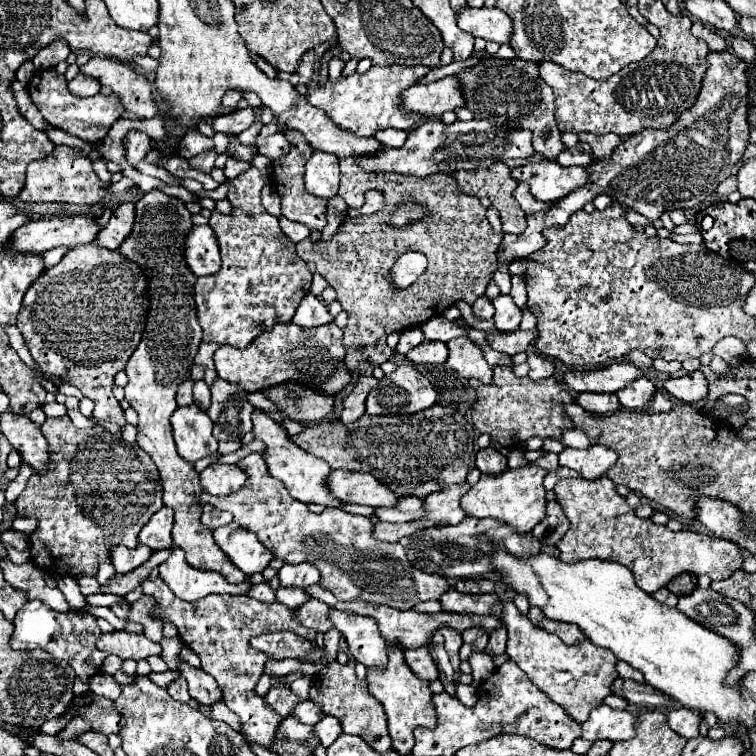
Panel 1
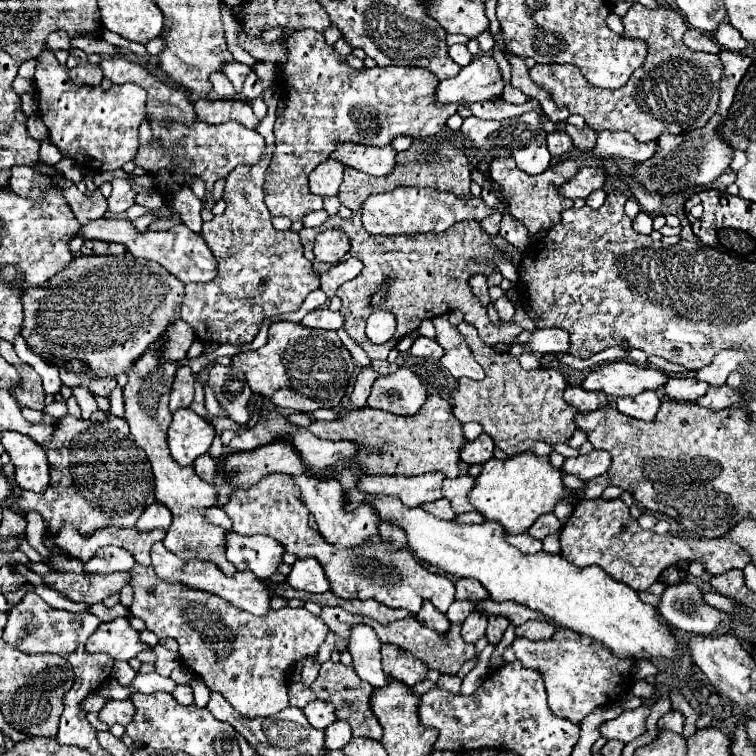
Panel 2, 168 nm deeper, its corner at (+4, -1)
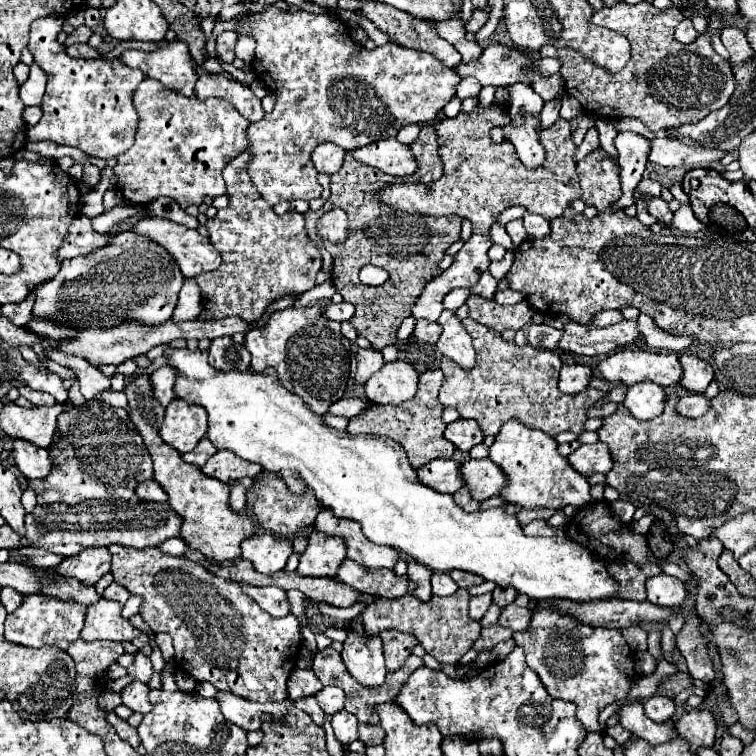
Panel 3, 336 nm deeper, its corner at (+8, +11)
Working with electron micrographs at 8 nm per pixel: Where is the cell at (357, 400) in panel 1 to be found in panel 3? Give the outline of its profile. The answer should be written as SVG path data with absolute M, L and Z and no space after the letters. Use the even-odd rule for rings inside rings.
M359 350L357 352L355 382L357 384L365 384L371 374L375 374L377 370L381 370L383 364L385 364L385 360L383 360L383 356L381 356L379 350Z

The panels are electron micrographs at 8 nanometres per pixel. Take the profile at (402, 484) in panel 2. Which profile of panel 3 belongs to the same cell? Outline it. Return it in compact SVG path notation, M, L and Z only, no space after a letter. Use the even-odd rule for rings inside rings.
M431 460L431 464L417 468L415 472L419 482L435 492L453 494L463 486L463 480L459 480L459 464L455 460Z

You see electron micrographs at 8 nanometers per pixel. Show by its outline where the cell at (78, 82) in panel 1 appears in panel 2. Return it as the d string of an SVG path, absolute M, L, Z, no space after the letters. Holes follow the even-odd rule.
M79 62L73 70L71 70L71 80L79 86L99 86L103 80L103 72L99 64L91 64L91 62Z

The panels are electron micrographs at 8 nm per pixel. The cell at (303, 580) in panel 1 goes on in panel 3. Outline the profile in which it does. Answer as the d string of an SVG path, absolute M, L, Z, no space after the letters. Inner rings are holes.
M313 532L309 544L299 558L297 572L303 576L335 576L339 564L345 560L345 542L341 538Z

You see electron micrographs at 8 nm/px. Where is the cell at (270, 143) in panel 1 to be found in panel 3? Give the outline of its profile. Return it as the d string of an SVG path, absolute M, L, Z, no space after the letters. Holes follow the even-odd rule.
M145 78L137 86L133 102L139 112L137 138L133 148L123 152L113 168L125 200L147 204L159 196L169 196L181 208L187 208L191 204L199 206L205 196L225 194L221 172L229 160L247 148L249 122L225 100L209 98L199 102L195 96L185 98L161 88L159 80L153 78Z

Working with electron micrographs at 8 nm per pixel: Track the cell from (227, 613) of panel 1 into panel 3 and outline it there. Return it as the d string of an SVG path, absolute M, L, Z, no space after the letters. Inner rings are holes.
M109 546L113 556L111 574L113 582L125 586L131 594L143 598L139 614L149 624L153 632L167 632L173 638L175 656L173 662L177 668L193 676L195 680L207 680L221 692L231 692L235 696L267 702L267 700L285 700L287 698L287 678L297 662L297 652L301 648L299 620L293 614L283 618L273 618L263 612L255 600L241 592L231 580L223 580L207 572L201 564L195 564L187 558L175 558L161 554L157 548L123 548Z

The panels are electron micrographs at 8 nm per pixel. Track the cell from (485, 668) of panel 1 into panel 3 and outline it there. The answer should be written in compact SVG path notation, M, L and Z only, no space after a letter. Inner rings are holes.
M459 588L455 594L439 598L433 596L431 602L419 602L415 596L407 594L401 598L379 598L375 604L367 604L365 610L359 614L365 634L381 634L383 630L399 630L413 634L419 644L425 648L427 654L431 654L437 662L445 664L457 664L459 658L473 646L473 642L479 638L481 626L479 622L469 618L467 612L469 594L467 590Z

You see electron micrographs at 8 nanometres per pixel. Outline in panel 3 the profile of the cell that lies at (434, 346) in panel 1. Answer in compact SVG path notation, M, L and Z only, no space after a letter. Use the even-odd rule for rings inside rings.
M417 320L415 332L413 332L421 342L425 344L435 344L441 336L441 326L437 322L427 322L427 320Z

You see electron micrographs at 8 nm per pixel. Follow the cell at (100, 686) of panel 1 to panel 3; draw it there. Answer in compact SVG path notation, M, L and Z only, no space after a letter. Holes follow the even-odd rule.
M137 652L135 656L135 662L127 668L127 674L133 678L133 680L139 680L143 684L147 684L153 676L153 666L151 666L151 660L147 656L143 656L141 652Z

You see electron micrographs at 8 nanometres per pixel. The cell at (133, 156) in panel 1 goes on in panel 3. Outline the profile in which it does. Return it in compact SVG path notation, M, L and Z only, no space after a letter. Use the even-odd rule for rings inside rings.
M61 16L39 18L31 24L29 50L35 64L39 64L39 68L47 74L47 92L41 104L43 118L27 132L27 140L51 140L55 144L75 146L87 156L97 156L103 160L115 158L133 146L139 120L133 104L133 92L145 74L141 70L127 68L117 58L105 62L103 58L75 60L67 56L65 46L57 42L61 26Z

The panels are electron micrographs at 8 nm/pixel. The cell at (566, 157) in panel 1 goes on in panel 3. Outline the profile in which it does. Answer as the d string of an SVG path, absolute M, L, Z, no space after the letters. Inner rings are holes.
M555 98L551 102L545 102L543 112L541 112L541 126L551 128L559 120L559 108L561 108L561 98Z

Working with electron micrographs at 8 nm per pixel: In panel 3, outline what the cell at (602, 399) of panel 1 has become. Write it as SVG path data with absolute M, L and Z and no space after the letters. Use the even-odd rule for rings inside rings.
M563 364L559 372L559 390L563 394L577 394L583 392L593 378L593 372L589 366L581 364Z

